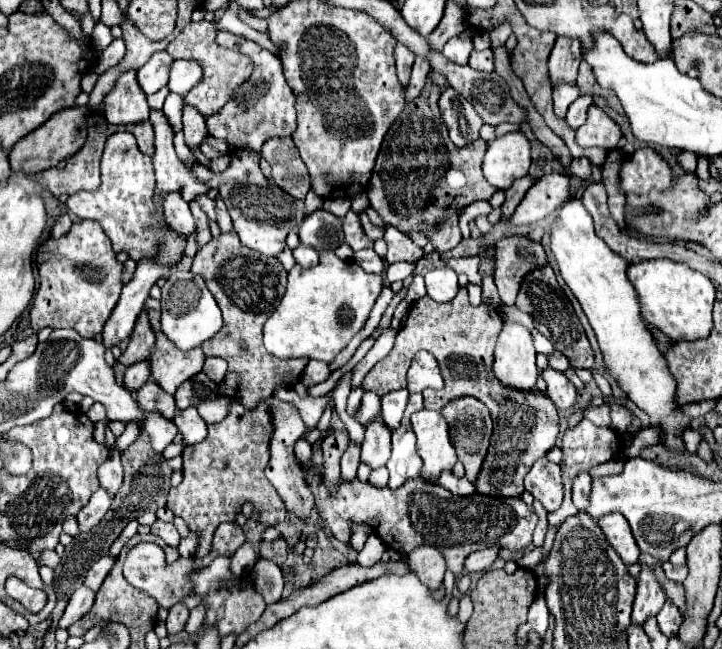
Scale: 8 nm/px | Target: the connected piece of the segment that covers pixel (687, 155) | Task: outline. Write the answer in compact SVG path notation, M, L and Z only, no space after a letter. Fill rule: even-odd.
M683 150L683 152L677 154L677 164L683 168L683 172L693 174L695 172L695 166L697 166L697 156L693 152Z

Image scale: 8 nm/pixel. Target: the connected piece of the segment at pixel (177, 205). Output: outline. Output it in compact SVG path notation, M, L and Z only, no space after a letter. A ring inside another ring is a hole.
M169 192L169 196L165 196L163 212L165 212L165 220L169 222L169 226L173 230L177 230L185 236L191 236L197 230L189 204L185 200L181 200L181 196L177 196L177 192L173 192L173 194Z

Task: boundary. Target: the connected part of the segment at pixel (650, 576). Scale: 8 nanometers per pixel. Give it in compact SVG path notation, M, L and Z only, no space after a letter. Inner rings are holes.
M643 566L639 578L637 578L637 596L633 602L633 616L631 622L637 626L643 626L647 618L657 616L661 606L665 604L665 594L655 580L655 574L651 566Z

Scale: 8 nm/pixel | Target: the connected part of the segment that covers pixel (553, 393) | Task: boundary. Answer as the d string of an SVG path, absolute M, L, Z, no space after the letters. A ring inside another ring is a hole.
M545 368L545 370L541 370L541 376L547 382L547 394L549 394L549 398L553 400L553 404L557 408L569 408L569 406L573 406L577 390L567 380L567 376L563 372L557 372L553 368Z

